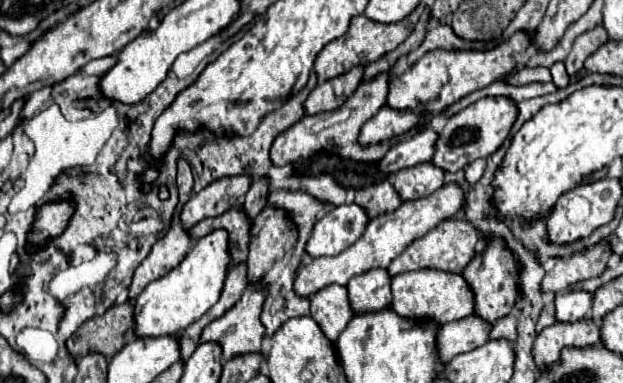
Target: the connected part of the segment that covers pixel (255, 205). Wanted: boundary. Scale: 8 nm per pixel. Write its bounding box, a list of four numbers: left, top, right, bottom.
[242,179,268,221]

